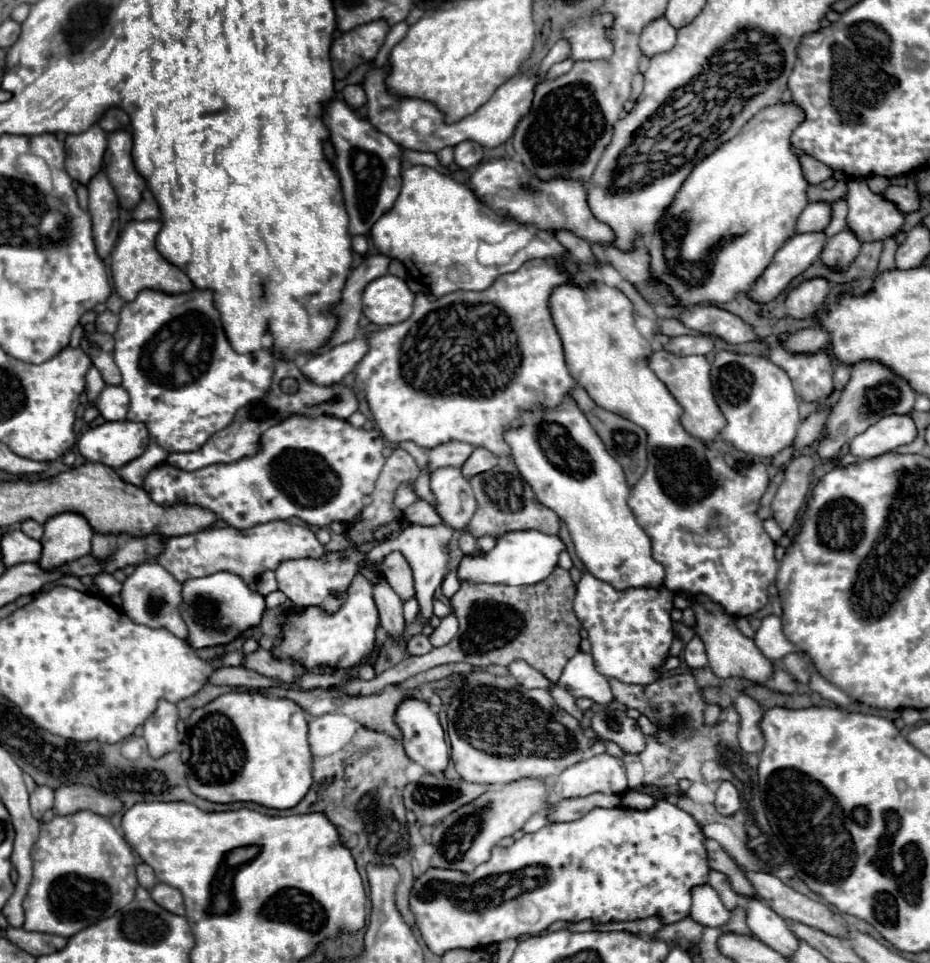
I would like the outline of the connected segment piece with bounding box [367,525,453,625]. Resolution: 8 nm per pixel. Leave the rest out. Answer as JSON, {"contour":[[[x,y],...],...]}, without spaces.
{"contour":[[[411,525],[397,539],[387,539],[379,547],[375,547],[367,553],[369,561],[375,561],[377,553],[391,553],[391,551],[403,553],[403,557],[409,561],[409,565],[415,573],[415,591],[417,591],[419,613],[421,613],[423,625],[427,625],[429,619],[433,617],[433,593],[435,593],[435,589],[441,587],[441,583],[445,579],[445,573],[447,573],[447,561],[449,561],[447,543],[449,543],[451,537],[453,537],[453,529],[447,527],[447,525],[435,525],[435,527]]]}

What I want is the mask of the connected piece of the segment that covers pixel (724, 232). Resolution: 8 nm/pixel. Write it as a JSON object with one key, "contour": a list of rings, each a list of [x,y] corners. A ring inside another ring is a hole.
{"contour":[[[777,103],[761,109],[727,143],[707,155],[683,181],[675,201],[667,207],[649,239],[651,277],[667,283],[679,305],[725,303],[737,293],[749,291],[757,277],[773,261],[775,253],[795,235],[795,221],[807,207],[807,179],[799,157],[791,149],[791,133],[805,121],[805,111],[797,103]]]}

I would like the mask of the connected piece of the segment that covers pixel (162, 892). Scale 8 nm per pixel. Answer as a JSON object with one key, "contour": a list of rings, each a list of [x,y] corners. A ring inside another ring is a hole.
{"contour":[[[157,883],[153,889],[151,889],[151,897],[153,901],[167,909],[169,913],[175,913],[175,915],[185,915],[185,907],[183,907],[183,895],[179,893],[179,889],[167,885],[167,883]]]}

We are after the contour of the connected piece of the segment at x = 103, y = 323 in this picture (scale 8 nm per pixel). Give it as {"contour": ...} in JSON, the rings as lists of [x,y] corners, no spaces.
{"contour":[[[105,311],[103,315],[97,317],[97,323],[95,325],[97,325],[97,331],[113,335],[117,331],[117,323],[119,323],[119,319],[111,311]]]}

